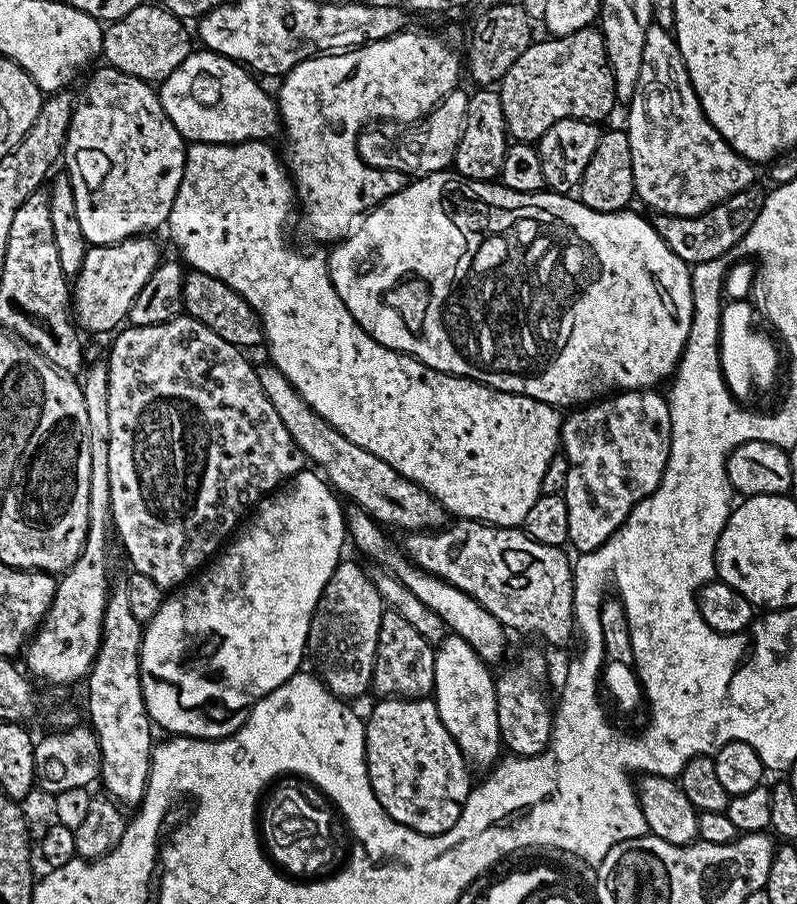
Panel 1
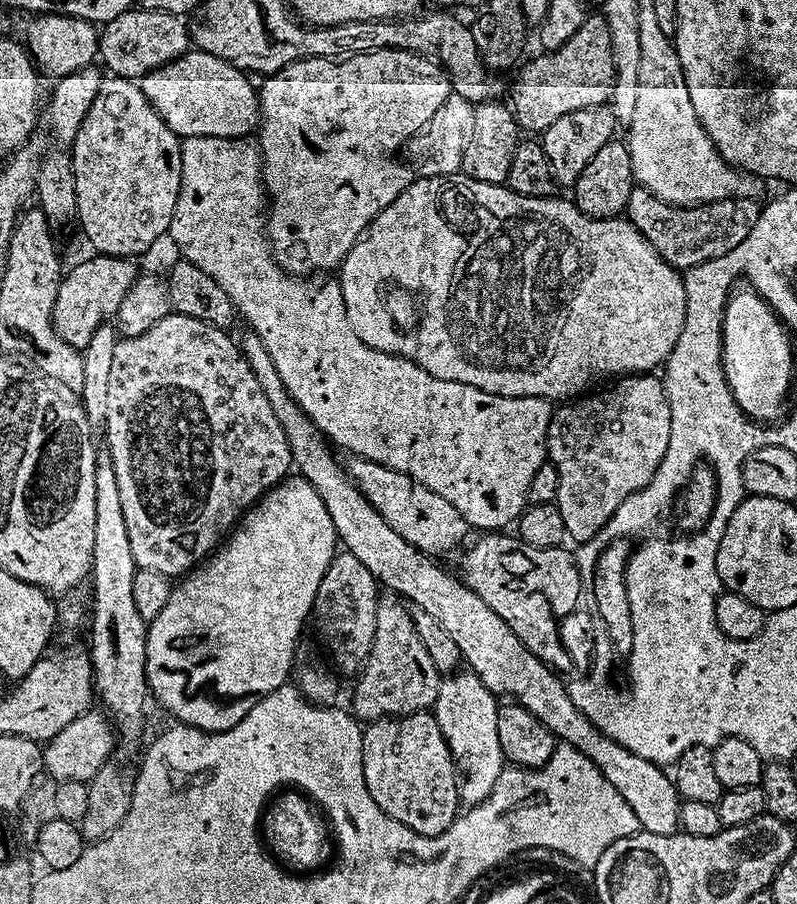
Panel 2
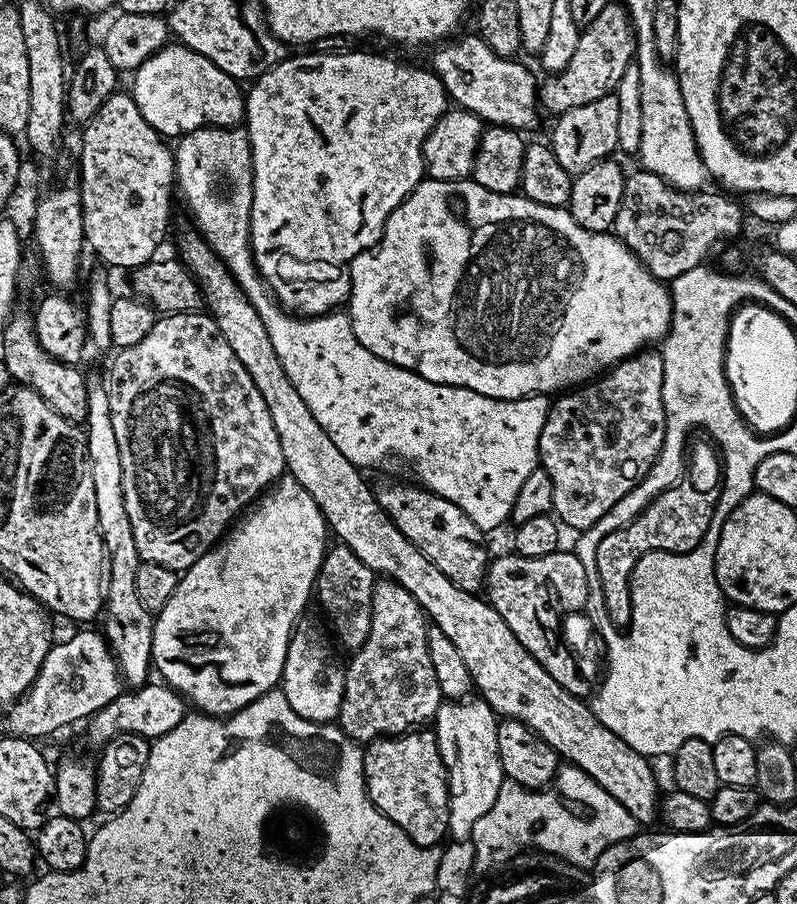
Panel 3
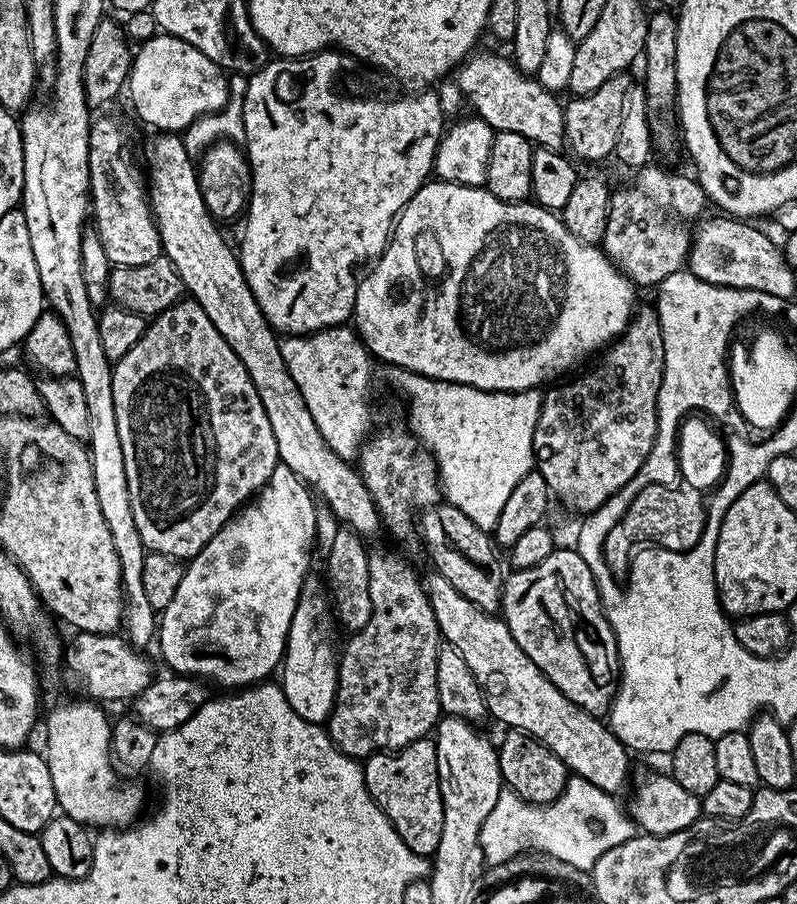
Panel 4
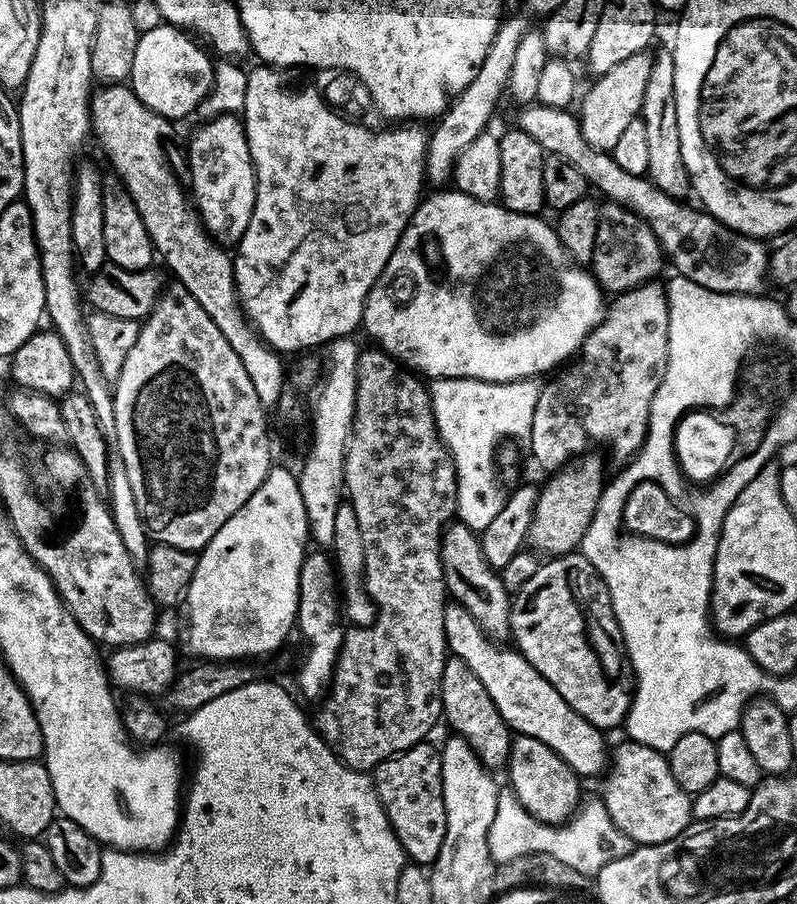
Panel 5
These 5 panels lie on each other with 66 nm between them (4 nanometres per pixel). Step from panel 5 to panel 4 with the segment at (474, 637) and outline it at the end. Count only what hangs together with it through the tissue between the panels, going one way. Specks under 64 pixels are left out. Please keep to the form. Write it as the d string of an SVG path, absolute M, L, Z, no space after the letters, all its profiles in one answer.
M439 574L427 577L426 587L443 643L454 646L454 650L458 650L458 654L462 654L466 666L470 666L470 670L474 670L474 674L478 678L478 686L484 692L489 715L506 724L504 726L509 729L524 732L536 740L541 740L562 760L569 773L586 778L586 782L598 786L598 790L620 794L624 783L628 780L630 752L615 736L611 727L601 717L592 716L586 710L582 710L582 706L570 702L570 698L566 698L566 694L562 694L562 690L558 690L542 674L542 670L538 670L538 666L534 666L534 662L530 662L526 650L522 650L522 646L518 646L518 642L514 642L514 634L510 634L508 625L499 615L483 612L477 604L470 602L470 598L462 598L462 594L458 594L458 590L454 590L454 586L450 586L450 582L446 582L446 578L442 578Z

